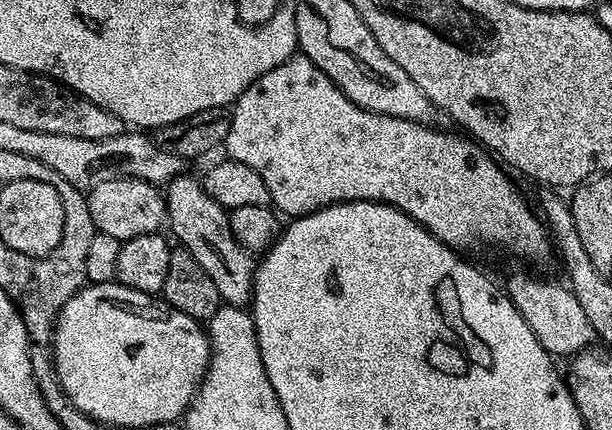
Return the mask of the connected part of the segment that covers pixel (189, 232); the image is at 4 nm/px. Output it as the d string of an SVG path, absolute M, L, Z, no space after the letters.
M181 175L166 186L166 225L172 228L171 236L177 237L179 248L190 251L202 271L210 275L218 295L225 305L247 306L252 299L256 278L257 258L242 248L228 222L229 210L223 209L205 191L203 184L189 175Z

